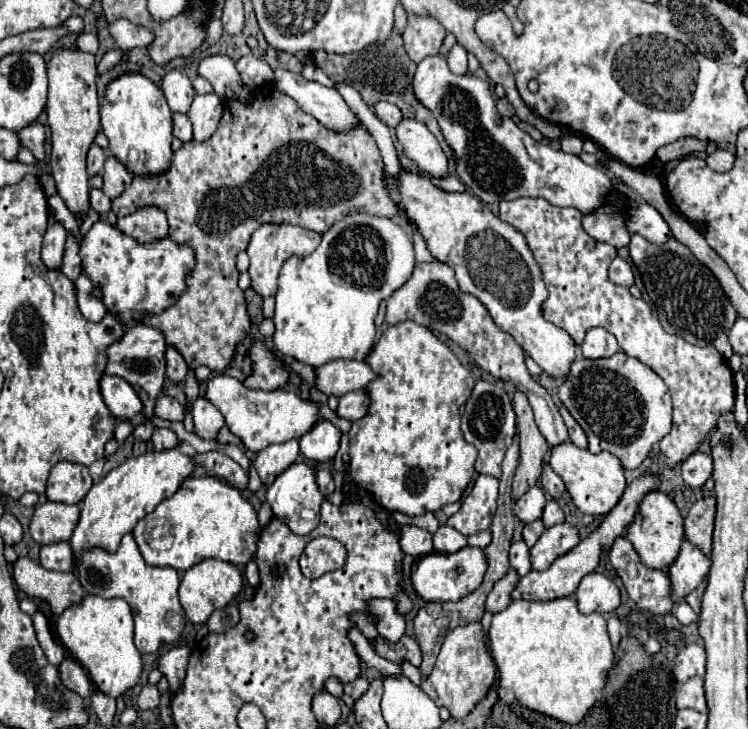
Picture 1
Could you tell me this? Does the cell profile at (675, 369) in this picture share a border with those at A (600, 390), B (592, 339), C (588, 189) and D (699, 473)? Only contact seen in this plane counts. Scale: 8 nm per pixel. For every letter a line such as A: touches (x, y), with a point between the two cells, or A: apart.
A: touches (663, 382)
B: touches (603, 328)
C: touches (545, 200)
D: touches (690, 454)

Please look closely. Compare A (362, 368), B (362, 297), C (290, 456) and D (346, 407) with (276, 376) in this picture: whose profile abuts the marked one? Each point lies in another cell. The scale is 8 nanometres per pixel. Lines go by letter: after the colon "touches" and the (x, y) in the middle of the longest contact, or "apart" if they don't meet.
A: apart
B: touches (278, 353)
C: apart
D: apart

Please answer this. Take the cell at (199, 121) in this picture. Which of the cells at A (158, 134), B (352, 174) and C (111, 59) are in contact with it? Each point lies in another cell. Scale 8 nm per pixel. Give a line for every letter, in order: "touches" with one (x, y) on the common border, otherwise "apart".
A: apart
B: touches (216, 128)
C: apart

